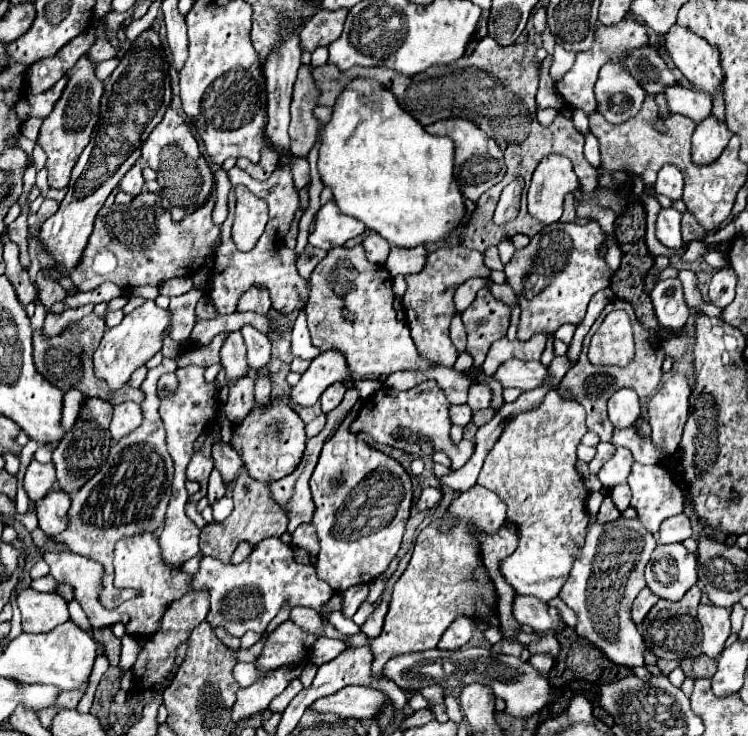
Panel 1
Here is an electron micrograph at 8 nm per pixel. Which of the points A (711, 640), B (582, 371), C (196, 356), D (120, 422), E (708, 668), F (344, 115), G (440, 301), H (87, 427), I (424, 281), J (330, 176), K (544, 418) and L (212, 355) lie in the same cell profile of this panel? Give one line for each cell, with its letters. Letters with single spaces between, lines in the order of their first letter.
A
B
C L
D
E
F J
G I
H
K

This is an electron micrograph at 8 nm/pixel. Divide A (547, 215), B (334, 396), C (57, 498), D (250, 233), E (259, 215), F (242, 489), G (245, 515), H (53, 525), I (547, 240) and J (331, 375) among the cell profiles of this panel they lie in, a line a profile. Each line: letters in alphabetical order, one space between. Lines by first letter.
A
B
C H
D E
F G
I
J

